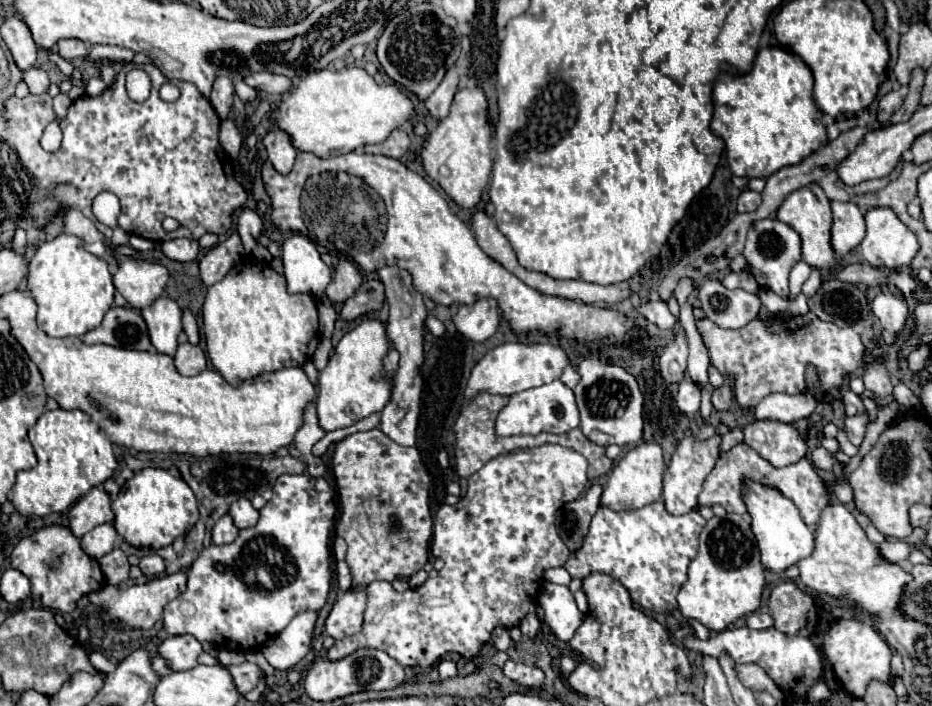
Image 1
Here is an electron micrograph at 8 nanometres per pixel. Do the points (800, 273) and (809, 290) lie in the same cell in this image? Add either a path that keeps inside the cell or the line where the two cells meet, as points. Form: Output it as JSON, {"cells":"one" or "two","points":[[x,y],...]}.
{"cells":"two","points":[[801,293],[801,288],[803,287],[803,284],[810,278],[812,268]]}

